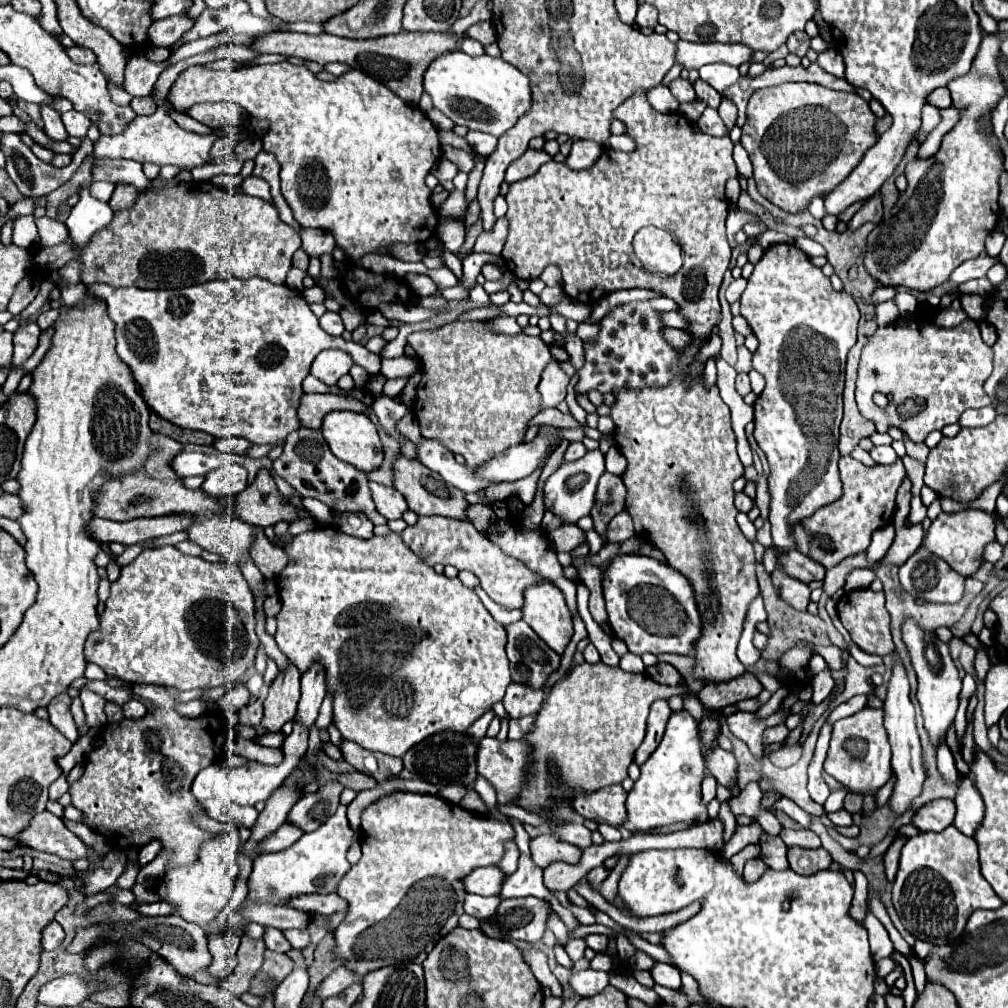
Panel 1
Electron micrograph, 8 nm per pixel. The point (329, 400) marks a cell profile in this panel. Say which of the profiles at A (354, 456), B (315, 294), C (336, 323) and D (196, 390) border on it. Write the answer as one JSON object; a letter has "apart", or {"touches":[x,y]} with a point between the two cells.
{"A":{"touches":[340,409]},"B":"apart","C":"apart","D":{"touches":[297,409]}}

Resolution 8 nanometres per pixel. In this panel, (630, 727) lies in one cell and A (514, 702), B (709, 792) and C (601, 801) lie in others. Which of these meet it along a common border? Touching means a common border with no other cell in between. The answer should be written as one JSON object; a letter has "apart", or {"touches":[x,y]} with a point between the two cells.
{"A":{"touches":[539,709]},"B":"apart","C":{"touches":[586,792]}}

